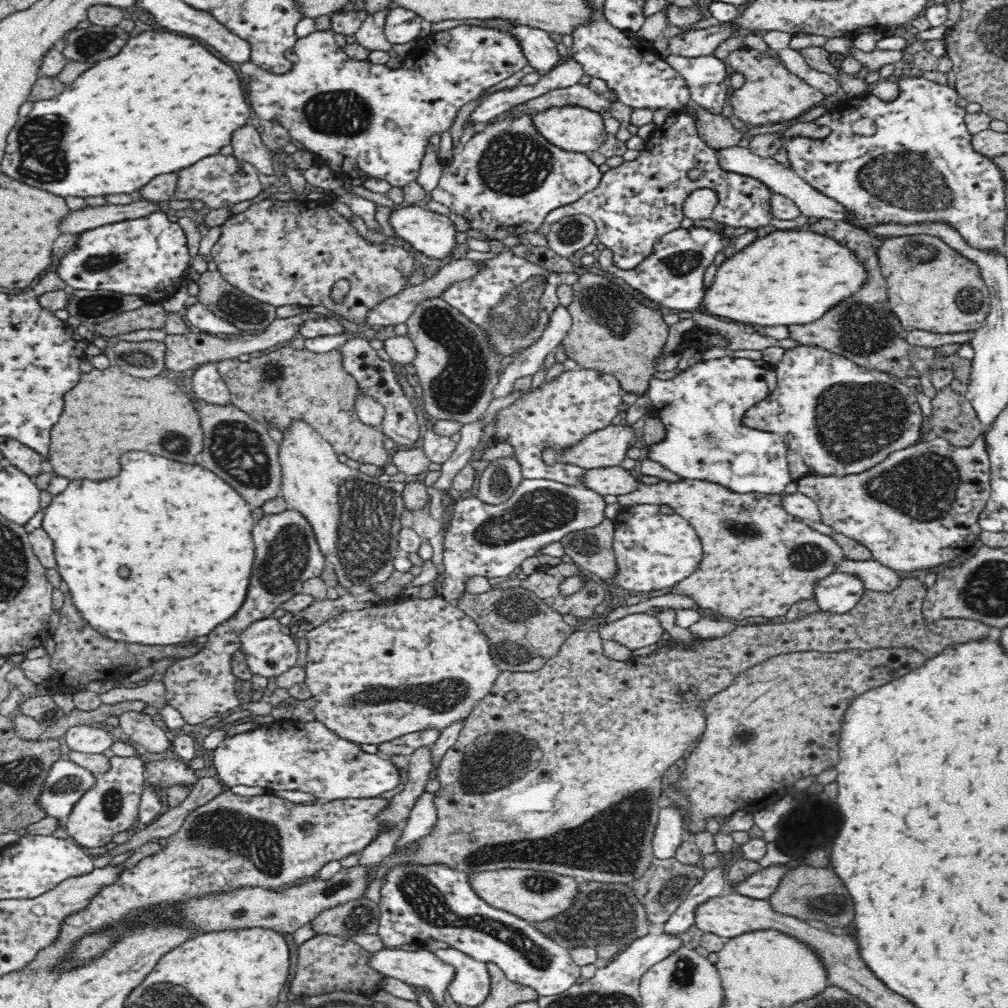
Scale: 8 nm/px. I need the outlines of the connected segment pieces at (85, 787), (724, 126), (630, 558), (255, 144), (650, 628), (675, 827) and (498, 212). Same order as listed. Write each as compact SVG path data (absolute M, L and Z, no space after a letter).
M72 761L54 762L46 778L40 805L46 814L65 821L82 796L96 786L94 772Z
M692 101L684 103L674 111L691 114L698 134L714 150L730 145L737 146L747 132L751 136L754 136L754 134L768 134L768 132L774 133L787 125L787 121L784 121L771 125L754 126L751 129L738 130L732 125L729 118L722 116L721 112L714 113L714 111L710 111L706 107Z
M656 505L622 508L614 519L614 542L612 544L614 553L616 553L616 561L618 561L618 576L611 583L630 592L644 593L674 587L698 568L702 558L702 545L694 527L678 513L664 514Z
M244 123L232 132L232 148L237 158L246 168L254 169L258 174L276 174L273 167L273 156L266 150L261 139L260 129Z
M654 611L629 614L597 629L601 640L612 640L631 651L658 642L664 633Z
M668 805L659 812L659 822L652 839L653 855L660 860L674 858L683 843L685 832L679 810Z
M528 111L518 115L508 113L503 119L496 119L477 129L476 134L464 144L462 152L454 154L450 163L445 163L444 174L442 174L442 178L440 178L440 182L438 182L438 188L434 188L434 190L430 192L432 200L445 205L450 212L456 213L456 215L460 215L466 219L469 222L470 229L477 230L479 233L486 235L490 240L501 241L510 236L519 238L522 234L536 233L536 230L540 228L540 225L544 224L546 216L552 210L577 202L582 198L583 194L598 188L603 176L603 173L598 169L599 166L594 164L594 162L590 160L590 156L586 153L564 150L548 141L548 139L538 131L538 127L536 127L536 123L534 123L534 116L534 113L528 113Z

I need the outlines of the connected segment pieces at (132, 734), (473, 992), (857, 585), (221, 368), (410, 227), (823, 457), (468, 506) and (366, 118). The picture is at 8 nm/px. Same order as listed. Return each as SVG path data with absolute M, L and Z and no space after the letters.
M128 711L119 716L119 720L129 742L138 742L144 751L162 755L172 749L172 734L161 724L154 723L150 715Z
M448 947L436 948L434 954L456 968L456 978L448 985L448 994L456 1004L477 1007L486 1000L490 990L488 964L474 961L467 954Z
M838 571L826 576L814 589L816 602L821 611L828 611L831 614L850 612L856 608L867 590L862 577L848 571Z
M284 346L256 358L250 357L246 362L242 362L238 357L221 360L217 362L217 369L221 379L228 385L231 404L262 426L272 426L286 434L292 428L292 424L300 420L327 440L337 455L344 454L348 459L359 462L361 466L374 465L383 468L391 464L391 452L384 449L384 434L381 430L364 424L356 414L354 404L360 394L359 386L356 380L342 368L341 360L340 350L319 354L306 348L298 350L294 346Z
M417 205L404 206L399 210L392 209L390 214L390 225L392 226L396 236L410 243L416 251L434 258L434 260L444 260L456 250L458 246L458 230L456 224L438 212L430 212L426 207L418 207Z
M804 345L786 350L774 370L777 376L776 388L743 414L743 425L782 435L787 448L800 453L814 474L839 478L862 474L886 460L896 450L920 443L926 429L926 416L918 404L916 391L904 383L894 381L888 377L888 373L860 366L846 355Z
M544 478L522 481L514 495L500 506L473 497L457 501L443 543L445 572L441 585L435 586L436 596L460 607L460 600L468 593L466 582L470 578L506 579L523 560L537 556L548 544L562 540L570 532L590 529L604 522L606 502L600 494Z
M459 25L431 32L418 41L402 67L396 69L367 59L350 58L336 42L336 33L332 28L318 29L298 38L293 48L298 62L286 74L268 72L252 61L238 63L252 114L256 114L262 123L270 121L282 125L290 133L291 140L302 144L304 150L316 157L318 164L325 165L331 172L341 177L347 176L348 172L362 172L367 177L387 180L398 187L417 180L430 138L452 130L464 104L476 100L488 88L529 65L520 39L512 31L498 27Z

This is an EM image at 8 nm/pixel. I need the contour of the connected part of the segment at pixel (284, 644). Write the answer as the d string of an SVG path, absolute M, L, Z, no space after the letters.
M273 616L253 622L242 632L240 642L252 674L275 677L296 664L294 635Z

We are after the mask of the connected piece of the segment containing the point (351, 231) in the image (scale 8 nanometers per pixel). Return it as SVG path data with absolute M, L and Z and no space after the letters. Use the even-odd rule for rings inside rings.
M294 198L288 202L264 199L233 215L224 225L220 239L211 250L209 262L230 285L260 302L280 306L324 306L330 313L349 320L354 327L365 328L368 314L382 302L400 294L412 286L419 268L414 254L404 246L383 242L371 242L334 208L316 200L299 202ZM338 280L348 280L350 290L340 303L334 302L332 288Z

